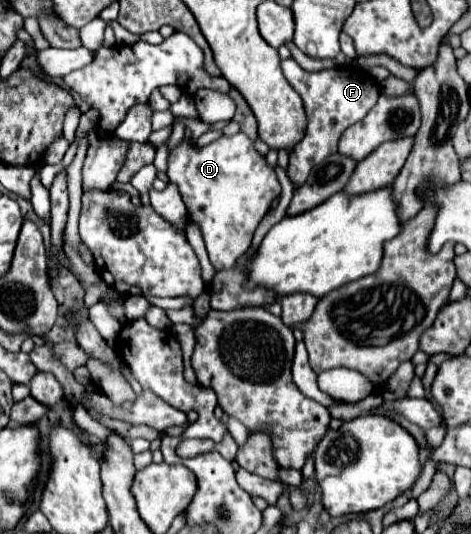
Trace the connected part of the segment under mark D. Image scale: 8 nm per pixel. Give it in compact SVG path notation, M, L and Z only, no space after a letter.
M244 132L222 136L202 148L190 146L190 138L184 138L168 156L168 178L178 186L190 220L200 224L210 262L216 270L232 268L250 248L256 226L280 196L274 170L254 150L252 140Z

